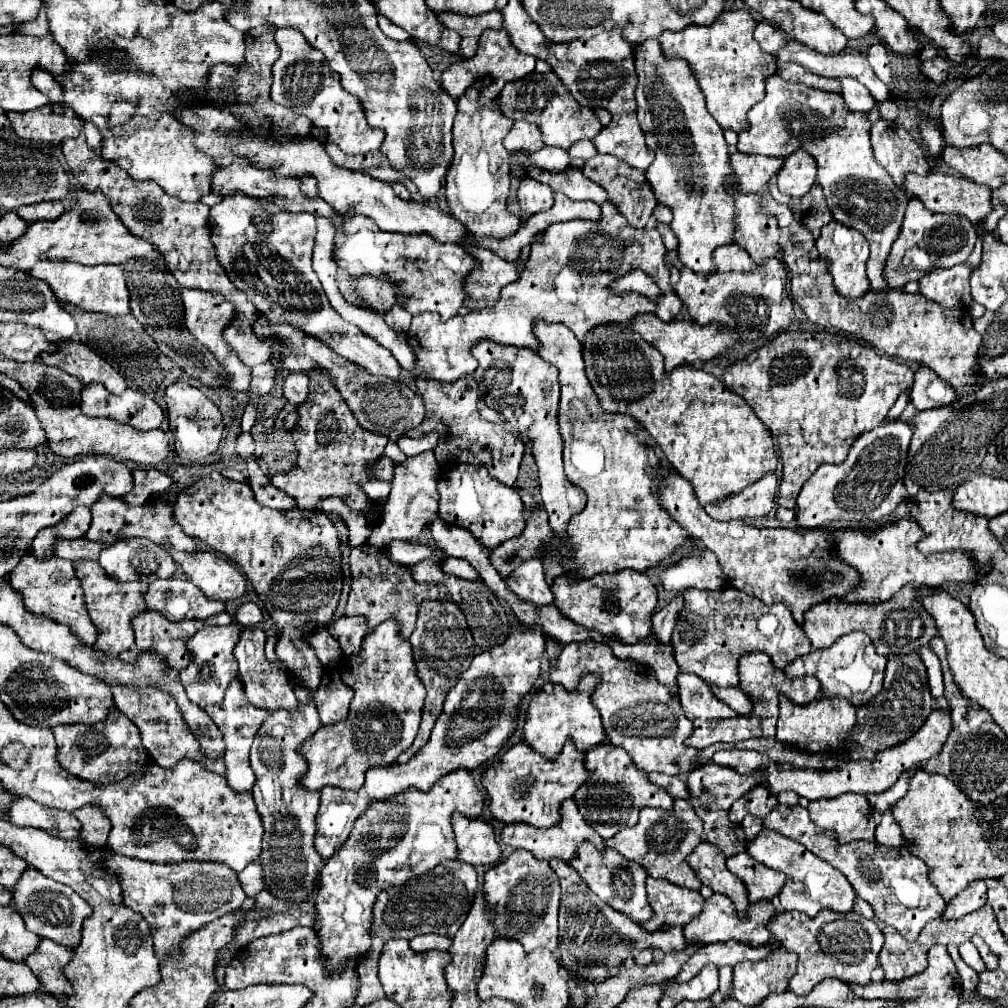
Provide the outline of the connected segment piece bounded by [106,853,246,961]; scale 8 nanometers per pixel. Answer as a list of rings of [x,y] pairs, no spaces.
[[[110,853],[106,857],[106,869],[120,879],[124,905],[146,917],[154,935],[154,949],[160,961],[164,957],[178,957],[180,941],[188,933],[240,909],[246,899],[238,875],[232,873],[230,867],[224,867],[224,863],[204,861],[156,865],[144,863],[142,859],[126,859],[124,855]]]

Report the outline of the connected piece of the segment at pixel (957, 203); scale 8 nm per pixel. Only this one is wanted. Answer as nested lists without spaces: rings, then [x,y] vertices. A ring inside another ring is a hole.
[[[932,171],[924,177],[916,175],[916,173],[908,173],[906,181],[904,181],[904,191],[910,193],[912,197],[920,199],[924,203],[924,207],[934,213],[956,213],[956,215],[968,217],[972,223],[976,223],[978,219],[984,219],[992,209],[992,195],[990,195],[988,187],[978,185],[968,179],[956,179],[956,177],[938,173],[938,171]]]

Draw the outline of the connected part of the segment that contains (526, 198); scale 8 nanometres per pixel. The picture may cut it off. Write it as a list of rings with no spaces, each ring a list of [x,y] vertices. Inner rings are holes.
[[[524,177],[518,187],[518,201],[522,211],[526,211],[528,215],[534,215],[552,207],[554,191],[548,185],[534,181],[532,177]]]

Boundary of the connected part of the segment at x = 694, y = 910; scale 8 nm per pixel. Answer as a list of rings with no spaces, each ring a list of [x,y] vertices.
[[[646,879],[648,901],[654,909],[654,917],[642,927],[646,931],[656,931],[660,927],[682,927],[700,915],[704,907],[704,897],[698,891],[678,887],[666,879]]]

